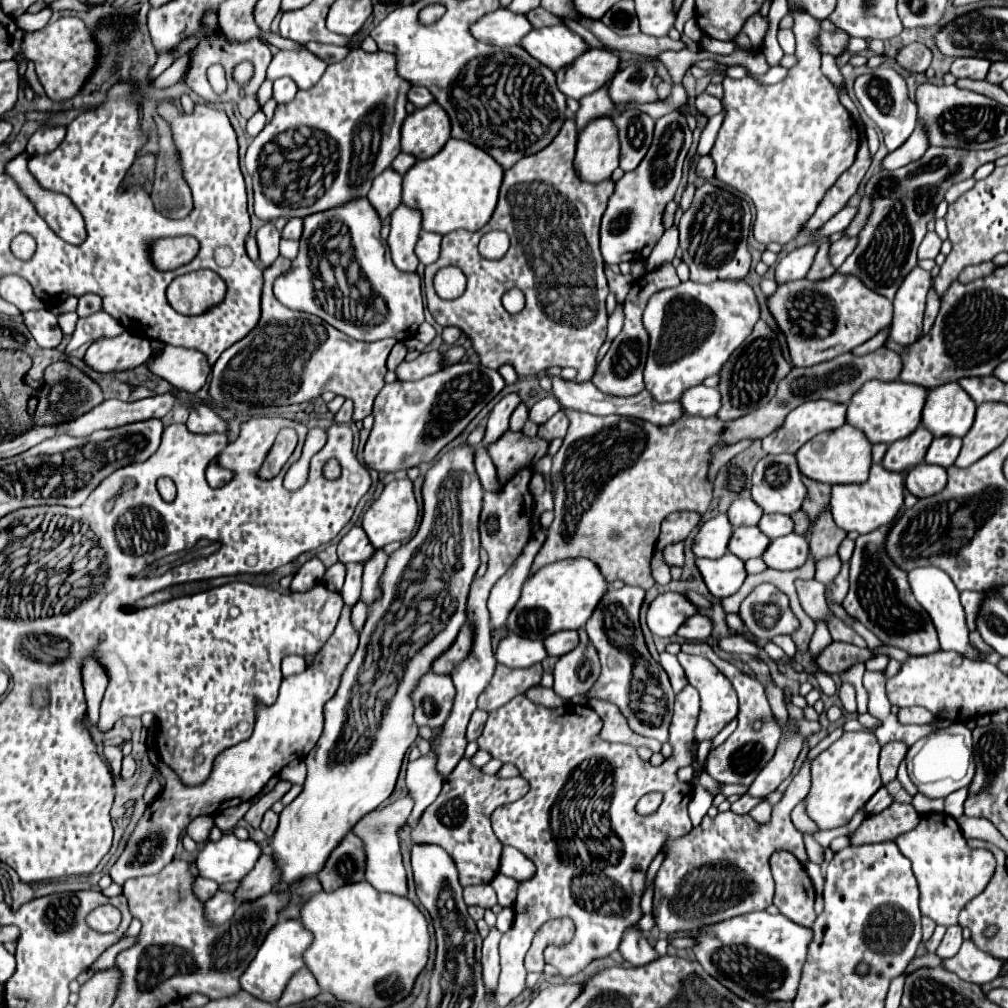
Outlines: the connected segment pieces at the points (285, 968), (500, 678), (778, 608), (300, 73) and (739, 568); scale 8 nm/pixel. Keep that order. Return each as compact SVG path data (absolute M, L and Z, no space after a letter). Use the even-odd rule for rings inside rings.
M285 919L279 921L271 931L267 933L263 945L259 947L255 959L247 967L247 971L241 975L241 987L251 993L253 997L259 997L261 1001L267 1003L277 1003L281 993L285 991L289 979L305 965L303 963L303 953L311 947L313 943L313 933L303 927L299 919Z
M497 665L491 683L479 695L477 707L491 713L511 701L515 695L525 693L529 687L539 685L543 675L541 665L533 665L531 669L507 669L505 665Z
M759 585L741 603L739 617L759 639L791 635L799 629L799 619L789 607L789 599L775 585Z
M307 49L277 51L267 67L267 79L275 81L279 77L291 77L299 89L311 89L319 83L325 67L327 65Z
M727 553L721 559L697 559L695 563L705 579L705 585L715 597L729 597L737 593L747 577L745 561L733 553Z

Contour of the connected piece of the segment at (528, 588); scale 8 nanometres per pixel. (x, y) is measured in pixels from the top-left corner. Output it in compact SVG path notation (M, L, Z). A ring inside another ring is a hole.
M575 557L551 563L525 581L521 599L509 613L507 627L529 639L547 639L563 629L581 629L591 619L591 613L603 599L603 593L607 593L607 587L607 579L599 573L599 567L593 561Z

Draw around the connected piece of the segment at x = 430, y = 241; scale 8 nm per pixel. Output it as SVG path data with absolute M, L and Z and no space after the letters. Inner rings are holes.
M421 231L417 247L415 247L415 253L417 253L419 261L423 265L431 265L439 259L439 251L441 251L441 235Z

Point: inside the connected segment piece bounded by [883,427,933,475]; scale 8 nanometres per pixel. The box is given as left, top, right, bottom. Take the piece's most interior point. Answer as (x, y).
(906, 453)

